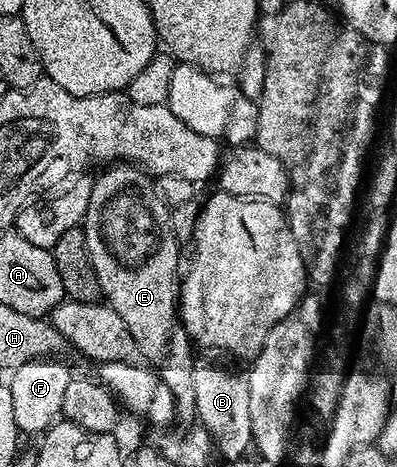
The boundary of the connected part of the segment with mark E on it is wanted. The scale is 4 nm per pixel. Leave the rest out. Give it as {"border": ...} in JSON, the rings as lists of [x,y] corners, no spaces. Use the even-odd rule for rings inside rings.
{"border":[[[113,164],[105,170],[101,175],[93,178],[93,187],[91,188],[91,204],[87,204],[87,212],[83,229],[85,231],[85,239],[87,240],[87,252],[91,260],[91,268],[95,268],[95,276],[99,280],[99,288],[101,289],[101,297],[115,312],[119,312],[123,324],[127,324],[131,337],[134,338],[135,344],[139,344],[139,350],[143,352],[145,362],[158,374],[163,380],[163,384],[167,384],[167,388],[171,388],[171,396],[175,400],[175,408],[177,409],[176,421],[189,422],[185,424],[193,424],[197,422],[197,409],[195,408],[195,368],[197,362],[193,358],[194,343],[189,337],[189,333],[185,330],[185,325],[181,323],[181,315],[179,313],[179,267],[183,262],[183,250],[179,245],[173,225],[169,219],[171,210],[165,205],[163,199],[157,194],[157,187],[154,179],[146,174],[144,169],[138,168],[132,164]]]}

